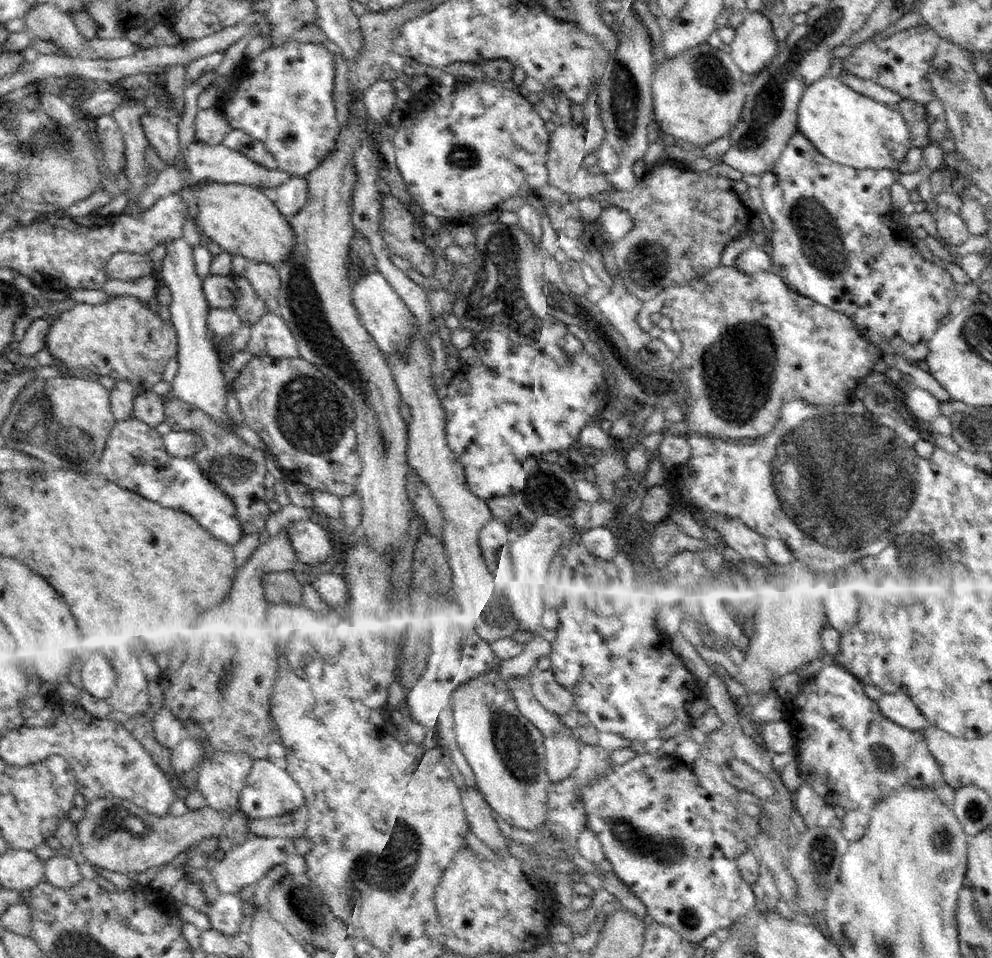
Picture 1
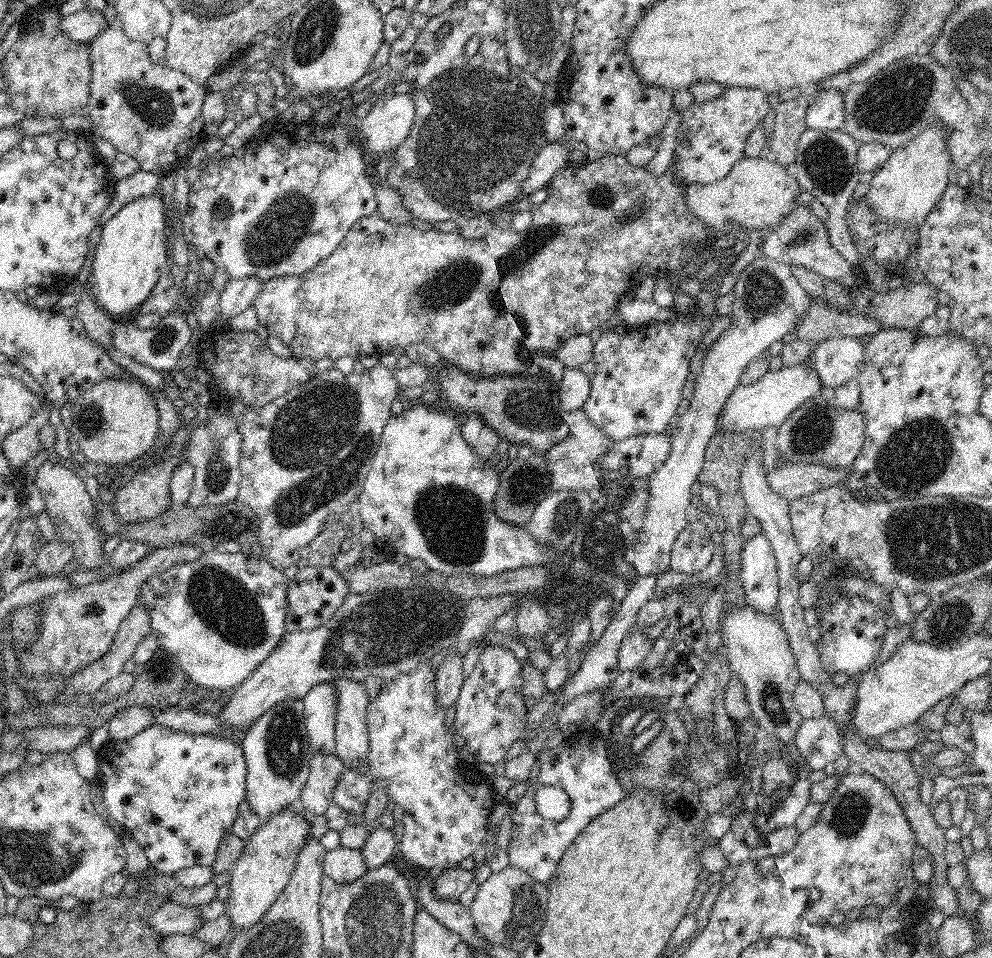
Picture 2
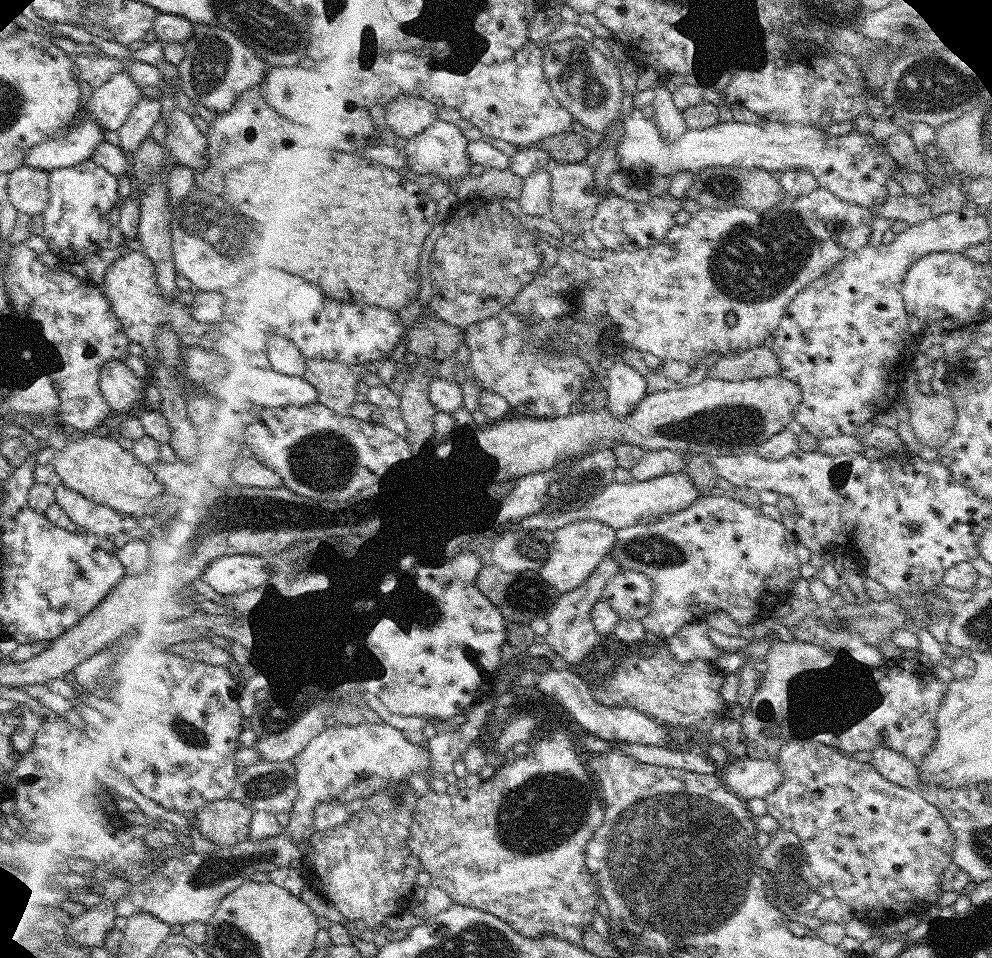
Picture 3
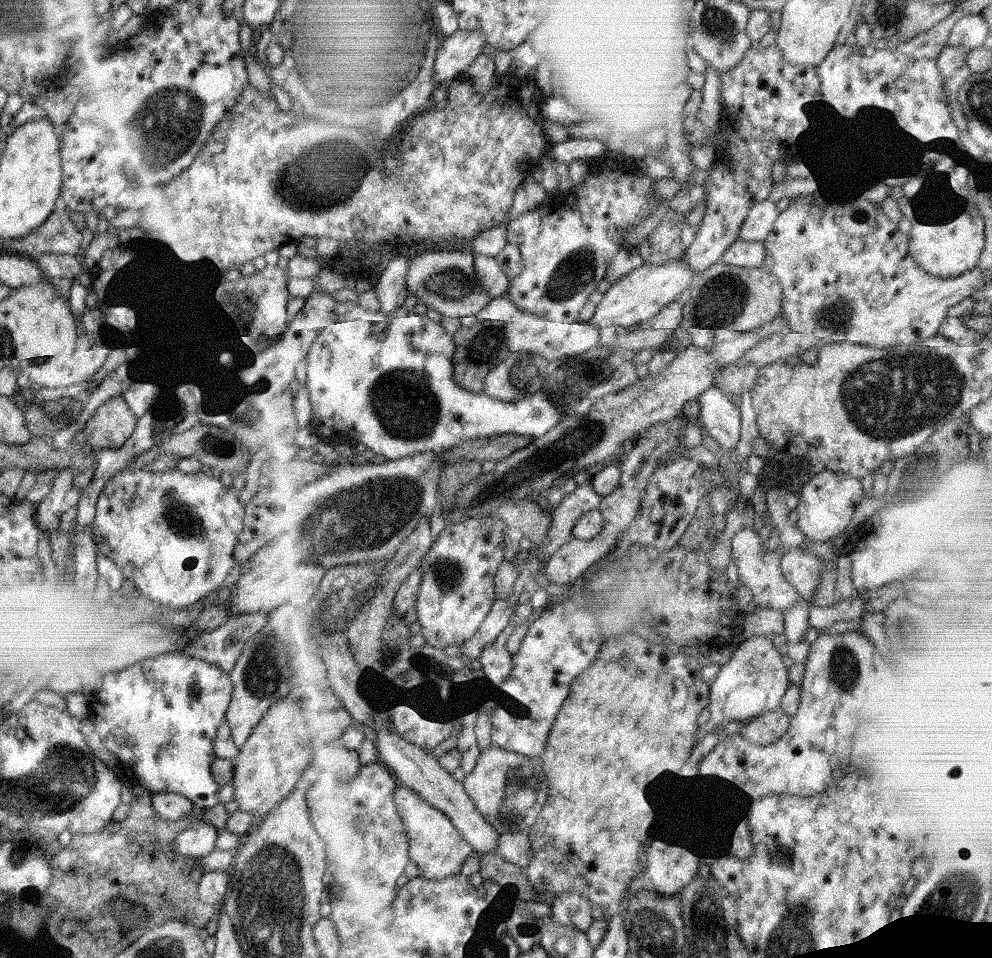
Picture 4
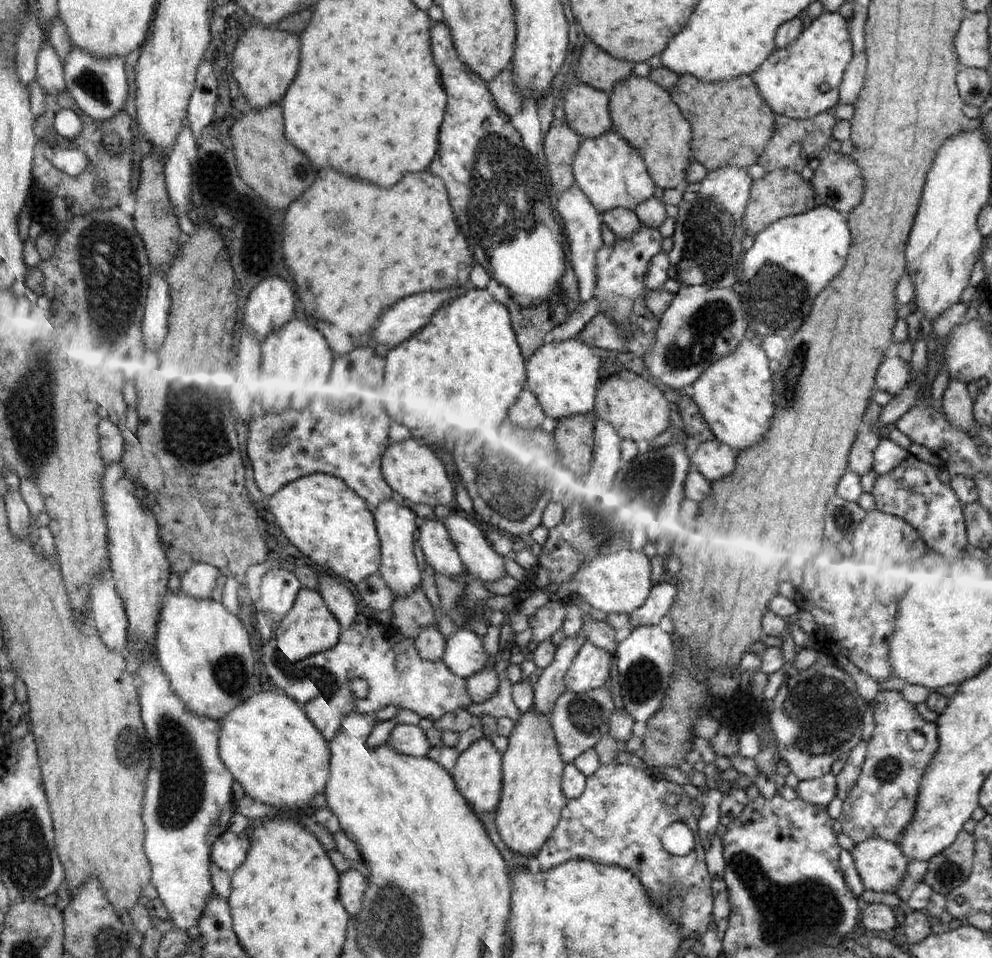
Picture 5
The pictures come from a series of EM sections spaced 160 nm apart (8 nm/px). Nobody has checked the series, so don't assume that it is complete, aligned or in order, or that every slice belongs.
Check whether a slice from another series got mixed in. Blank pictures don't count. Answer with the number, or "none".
5

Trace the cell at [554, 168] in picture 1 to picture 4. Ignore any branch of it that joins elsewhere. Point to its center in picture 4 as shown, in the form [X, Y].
[109, 428]

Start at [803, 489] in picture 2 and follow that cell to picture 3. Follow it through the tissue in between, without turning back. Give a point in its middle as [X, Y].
[760, 360]

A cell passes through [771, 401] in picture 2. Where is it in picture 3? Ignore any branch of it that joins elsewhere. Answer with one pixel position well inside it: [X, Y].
[619, 504]

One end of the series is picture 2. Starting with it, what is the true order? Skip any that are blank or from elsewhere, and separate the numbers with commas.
2, 4, 3, 1

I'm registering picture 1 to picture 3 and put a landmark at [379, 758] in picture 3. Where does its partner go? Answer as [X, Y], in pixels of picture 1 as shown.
[602, 280]

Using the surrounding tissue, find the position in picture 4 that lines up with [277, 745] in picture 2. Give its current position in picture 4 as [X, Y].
[259, 661]

